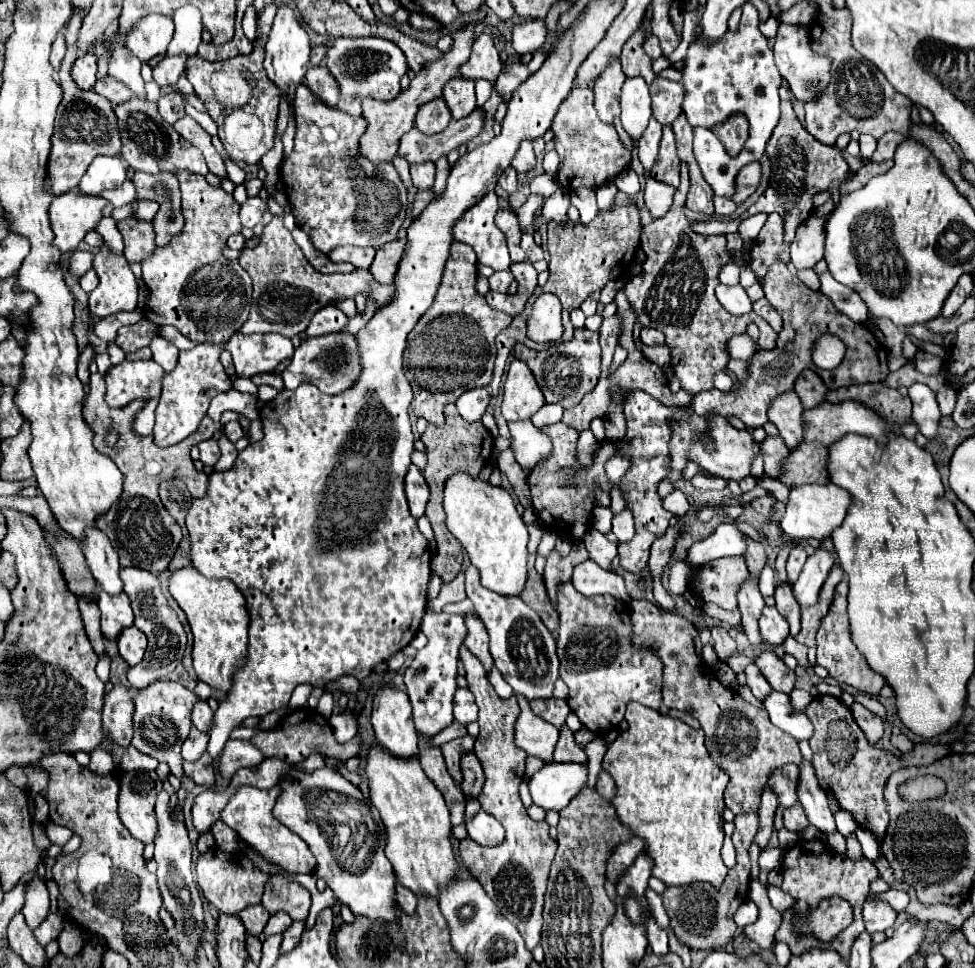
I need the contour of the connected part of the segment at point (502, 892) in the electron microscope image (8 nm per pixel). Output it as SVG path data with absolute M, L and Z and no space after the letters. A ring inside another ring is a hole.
M460 648L460 660L466 668L466 680L470 692L476 696L476 704L480 708L478 724L480 734L476 736L474 754L480 760L486 782L484 790L480 794L480 806L494 814L496 820L506 828L506 838L498 846L480 846L476 842L460 842L460 856L464 860L464 866L480 880L486 894L498 902L502 914L520 930L526 948L534 950L540 942L540 930L542 930L542 906L544 906L544 892L548 882L548 870L556 852L556 842L550 842L548 836L548 824L546 822L534 822L528 814L524 804L518 796L518 786L524 776L524 760L526 752L514 744L514 724L520 716L518 698L502 700L496 696L492 684L488 682L488 674L482 666L482 662L468 650Z

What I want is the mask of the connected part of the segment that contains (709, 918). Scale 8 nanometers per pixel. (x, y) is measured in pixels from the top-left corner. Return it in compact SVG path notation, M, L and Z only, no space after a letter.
M746 812L734 818L736 830L732 834L732 842L738 852L738 862L734 868L728 870L728 876L720 890L696 882L692 886L672 886L666 888L662 894L664 908L670 916L670 928L674 934L680 938L680 942L688 942L690 948L698 950L714 950L726 946L734 934L736 934L736 922L734 922L734 912L736 908L748 898L748 886L750 886L750 860L748 860L748 848L752 844L752 838L758 830L758 814L756 812Z

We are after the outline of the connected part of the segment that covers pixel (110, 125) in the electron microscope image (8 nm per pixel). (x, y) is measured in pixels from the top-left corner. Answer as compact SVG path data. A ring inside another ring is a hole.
M75 12L62 28L66 38L67 52L59 71L59 82L64 88L64 96L58 106L54 134L52 134L52 150L50 150L50 158L48 158L48 182L50 182L50 190L54 196L76 188L96 154L114 156L120 150L120 134L116 134L116 114L114 114L110 102L92 90L88 90L88 92L76 90L76 86L72 86L72 78L68 74L68 68L79 56L76 41L84 17L84 12Z

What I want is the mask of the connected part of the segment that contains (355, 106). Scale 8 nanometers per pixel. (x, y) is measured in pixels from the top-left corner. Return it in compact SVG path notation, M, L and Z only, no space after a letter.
M354 98L352 102L340 100L336 108L340 108L342 112L346 112L346 114L350 114L350 116L362 116L362 106L360 106L360 100L358 100L358 98Z

